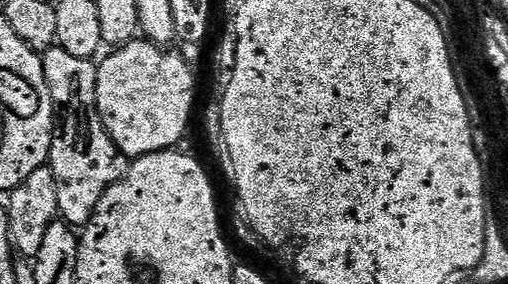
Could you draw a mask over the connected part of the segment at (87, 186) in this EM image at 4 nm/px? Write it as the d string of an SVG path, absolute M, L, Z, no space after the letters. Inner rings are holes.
M57 44L41 55L44 76L50 86L51 98L54 101L56 111L56 125L54 138L51 140L48 167L56 180L56 200L58 201L58 214L61 221L67 226L81 228L87 226L96 212L96 204L100 204L100 196L112 188L130 172L131 159L127 158L120 148L108 136L108 132L102 123L102 117L98 115L98 101L96 100L96 84L98 83L98 67L91 59L72 56L72 52L64 52L64 48Z

